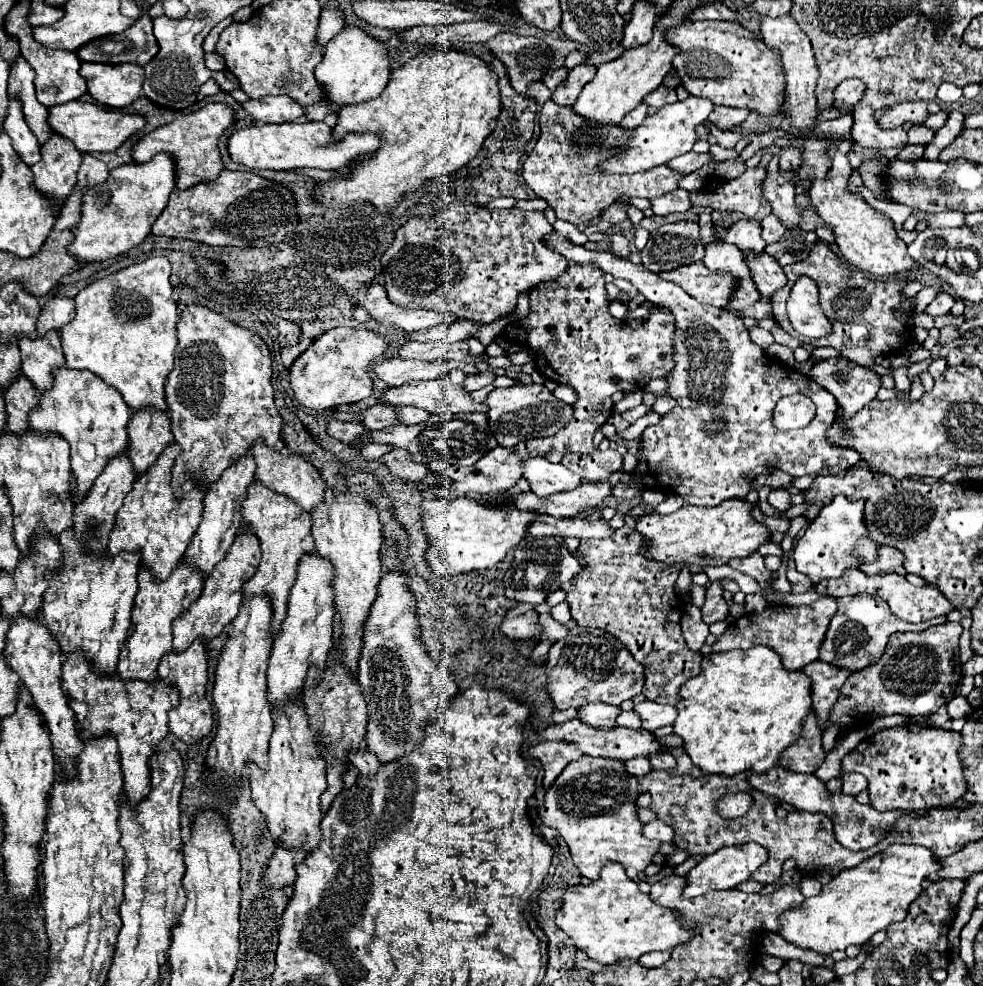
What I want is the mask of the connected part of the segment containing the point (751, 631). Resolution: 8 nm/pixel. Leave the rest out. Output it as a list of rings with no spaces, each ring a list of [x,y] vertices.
[[[821,596],[817,602],[809,606],[771,604],[761,614],[745,614],[737,622],[729,624],[729,628],[713,644],[713,652],[725,652],[725,650],[735,650],[735,648],[747,650],[757,644],[763,644],[779,652],[783,666],[787,670],[801,670],[807,664],[819,660],[819,650],[825,640],[829,620],[833,618],[835,612],[837,612],[837,602],[829,596]]]

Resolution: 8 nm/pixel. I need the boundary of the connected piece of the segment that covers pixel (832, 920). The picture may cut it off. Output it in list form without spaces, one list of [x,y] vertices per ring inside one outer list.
[[[893,844],[869,860],[863,860],[859,866],[841,870],[829,884],[823,886],[821,894],[805,898],[805,902],[797,908],[785,910],[779,934],[791,944],[811,948],[819,954],[845,950],[851,944],[861,946],[875,932],[893,922],[905,920],[911,902],[915,902],[923,892],[923,880],[931,872],[939,870],[941,864],[929,848]]]

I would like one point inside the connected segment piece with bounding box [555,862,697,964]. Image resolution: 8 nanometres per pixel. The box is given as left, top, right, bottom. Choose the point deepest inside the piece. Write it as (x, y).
(611, 919)

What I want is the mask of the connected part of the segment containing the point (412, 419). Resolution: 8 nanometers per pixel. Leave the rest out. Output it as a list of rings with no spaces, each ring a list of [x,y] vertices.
[[[403,406],[399,408],[399,420],[401,424],[419,424],[423,420],[429,420],[429,412],[423,410],[423,408],[417,408],[417,406]]]

